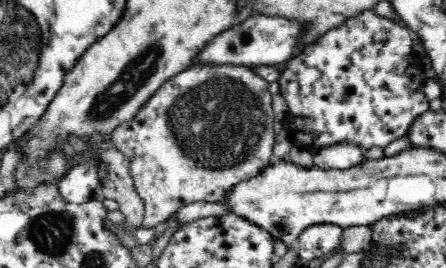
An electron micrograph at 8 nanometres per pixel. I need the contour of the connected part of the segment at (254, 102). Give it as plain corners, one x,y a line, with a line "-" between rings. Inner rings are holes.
191,66
187,70
176,74
173,78
170,78
163,86
160,86
142,106
140,110
126,122
118,124
110,134
110,141
112,146
122,151
124,157
128,159
128,168
130,169
130,175
132,175
132,181
134,181
134,188
136,192
142,197
145,206
145,216
143,220
143,226
146,228
153,228
161,222
168,221
176,212
180,206
184,204
190,204
190,202
196,202
196,200
206,200
206,202
220,202
224,200
226,192
236,186
238,182
242,180
248,180
252,176
256,176
260,170
264,170
270,160
272,160
272,146
274,146
274,114
272,113
272,94
266,90
268,84
255,74
250,67
246,66

